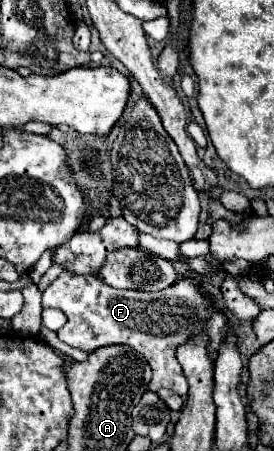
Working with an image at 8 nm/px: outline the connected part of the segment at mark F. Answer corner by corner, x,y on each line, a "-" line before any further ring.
63,272
45,292
43,308
59,308
65,312
67,322
57,332
59,340
75,346
83,352
95,352
97,348
111,344
125,344
139,352
151,366
153,378
149,390
157,392
169,388
179,396
187,396
187,380
175,358
175,350
199,334
207,334
209,358
215,360
221,344
227,340
229,320
215,308
201,286
193,284
189,278
177,280
173,286
159,292
139,292
139,290
117,290
103,284
97,276
77,276

